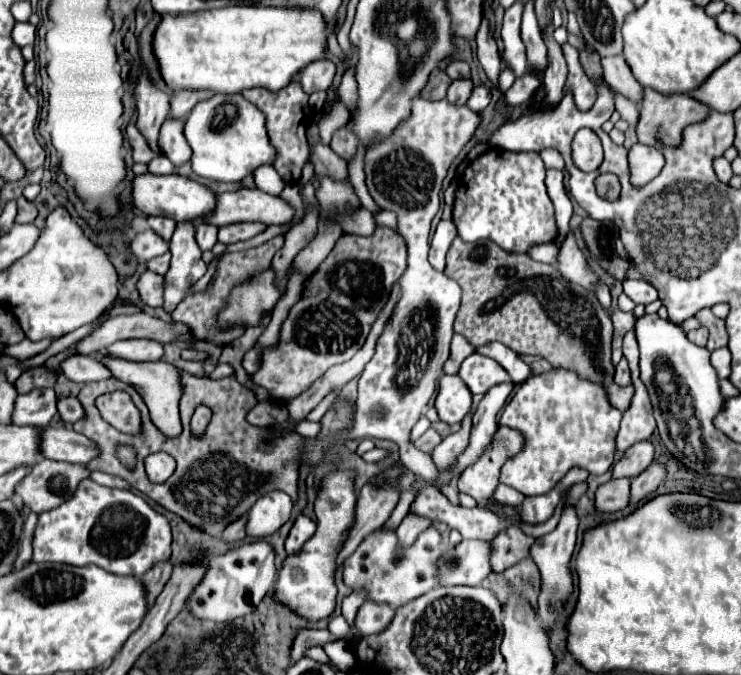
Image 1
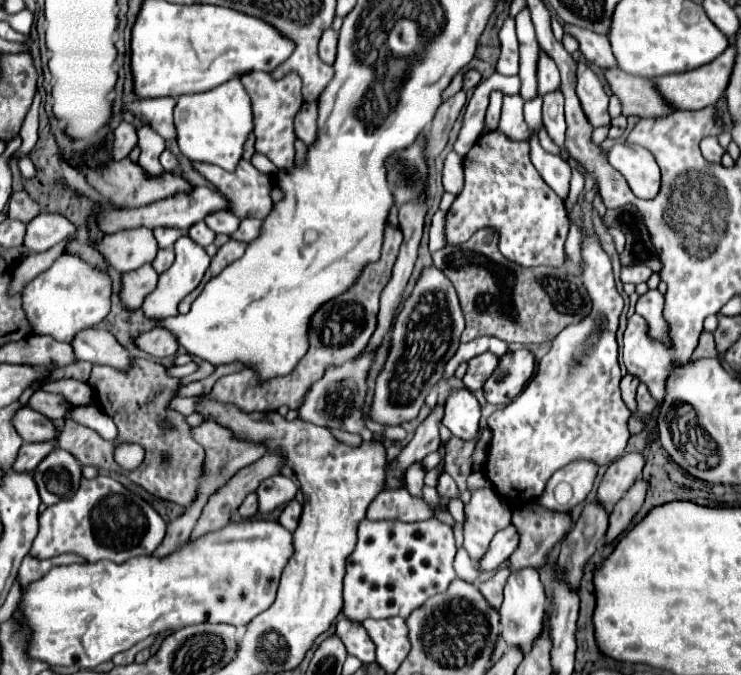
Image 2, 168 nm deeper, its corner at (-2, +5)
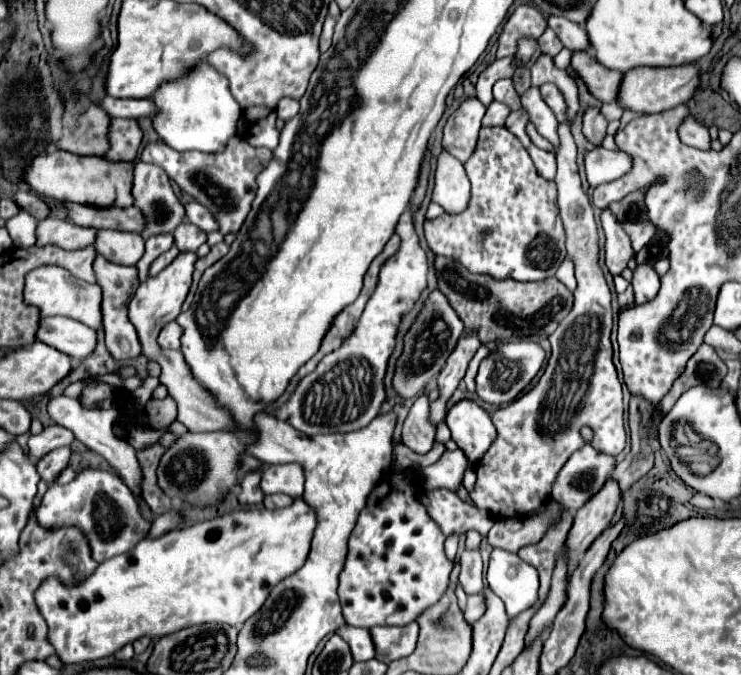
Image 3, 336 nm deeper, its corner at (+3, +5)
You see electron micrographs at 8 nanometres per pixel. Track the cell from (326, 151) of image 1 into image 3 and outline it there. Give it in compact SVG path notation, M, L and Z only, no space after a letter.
M281 99L281 103L277 105L277 117L283 119L283 121L289 121L297 115L299 111L299 101L289 101L289 99Z

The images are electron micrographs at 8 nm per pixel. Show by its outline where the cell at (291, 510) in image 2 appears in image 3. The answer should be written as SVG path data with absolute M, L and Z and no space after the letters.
M281 493L265 497L265 507L267 507L267 509L285 509L285 507L289 507L291 503L293 503L293 499L291 499L289 495L281 495Z

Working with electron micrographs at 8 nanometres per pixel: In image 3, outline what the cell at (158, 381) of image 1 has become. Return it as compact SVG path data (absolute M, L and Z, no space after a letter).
M69 317L41 319L37 339L77 361L89 357L97 345L97 333L91 327L77 323Z

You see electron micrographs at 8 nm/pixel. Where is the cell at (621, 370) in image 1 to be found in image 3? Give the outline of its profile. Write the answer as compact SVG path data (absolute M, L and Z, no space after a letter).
M631 395L629 401L629 429L631 429L631 451L629 455L623 459L623 463L617 463L613 469L613 477L619 481L621 491L629 489L629 485L637 479L641 479L651 467L653 467L653 453L659 449L657 439L651 435L651 421L653 421L653 405L649 401L645 401L645 397L641 395Z

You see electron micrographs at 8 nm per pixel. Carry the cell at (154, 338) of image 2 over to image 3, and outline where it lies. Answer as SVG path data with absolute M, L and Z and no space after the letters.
M171 321L161 329L157 343L161 345L161 349L179 349L181 347L179 337L181 337L181 327L175 321Z

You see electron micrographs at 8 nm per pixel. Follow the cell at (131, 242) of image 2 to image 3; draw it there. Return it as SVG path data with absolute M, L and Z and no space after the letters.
M99 229L95 249L111 263L137 265L137 261L145 253L145 239L139 233Z

